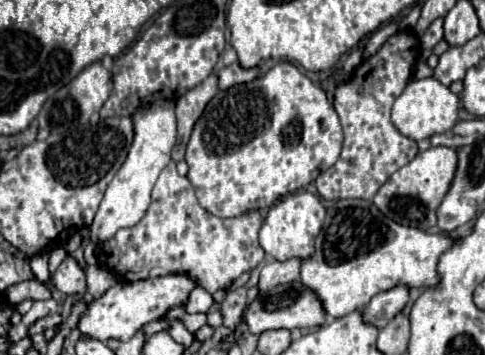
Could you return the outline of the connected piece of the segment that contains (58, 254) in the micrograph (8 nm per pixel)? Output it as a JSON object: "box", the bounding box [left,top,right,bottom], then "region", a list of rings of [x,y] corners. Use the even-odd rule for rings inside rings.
{"box":[49,247,68,273],"region":[[[58,247],[58,249],[54,249],[54,251],[49,252],[49,271],[50,273],[54,273],[54,269],[58,268],[61,262],[66,258],[68,255],[68,251],[64,249],[64,247]],[[54,265],[54,267],[52,267]]]}

